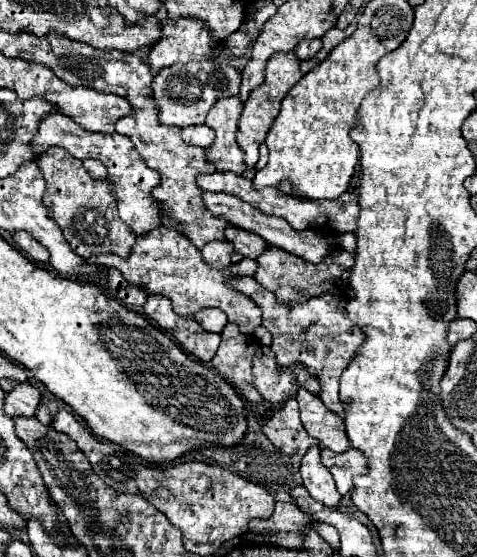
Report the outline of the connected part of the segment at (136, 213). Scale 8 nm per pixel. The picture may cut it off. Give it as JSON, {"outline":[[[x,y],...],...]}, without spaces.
{"outline":[[[49,113],[41,119],[39,123],[39,131],[33,137],[33,151],[35,155],[43,155],[49,147],[63,147],[67,149],[75,159],[97,159],[107,167],[107,179],[111,181],[113,189],[115,189],[115,197],[119,201],[119,215],[121,219],[137,233],[147,233],[155,227],[161,225],[161,213],[163,207],[153,199],[151,191],[161,183],[159,181],[159,173],[149,169],[147,163],[143,161],[143,157],[135,151],[133,143],[119,133],[107,135],[107,133],[91,133],[79,125],[75,125],[71,119],[67,119],[65,115],[59,113]]]}

